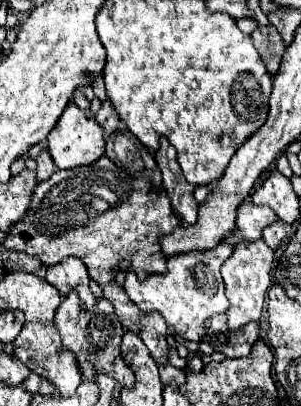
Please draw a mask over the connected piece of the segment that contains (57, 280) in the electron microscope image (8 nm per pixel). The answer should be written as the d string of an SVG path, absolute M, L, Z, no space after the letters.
M67 257L59 265L51 265L45 271L45 279L59 289L61 295L67 295L71 289L79 291L83 309L93 309L97 297L89 289L89 273L79 257Z

